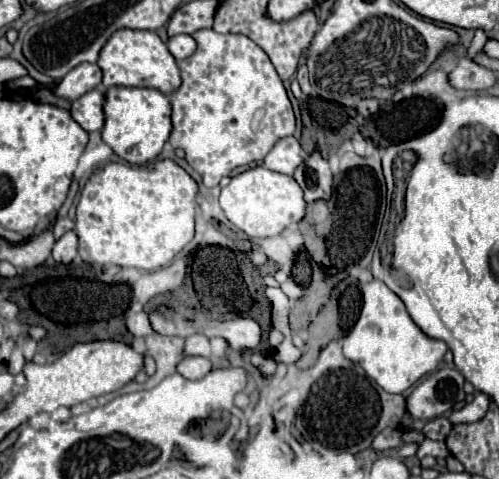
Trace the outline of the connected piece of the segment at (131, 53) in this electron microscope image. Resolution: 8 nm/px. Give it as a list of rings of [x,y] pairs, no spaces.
[[[121,28],[117,30],[101,48],[97,60],[103,72],[103,86],[145,86],[157,88],[161,92],[175,92],[179,88],[179,68],[175,58],[169,54],[167,44],[151,30],[131,30]]]

